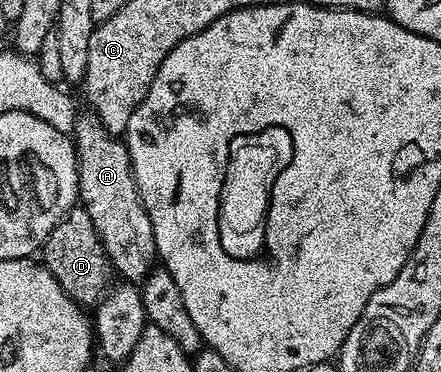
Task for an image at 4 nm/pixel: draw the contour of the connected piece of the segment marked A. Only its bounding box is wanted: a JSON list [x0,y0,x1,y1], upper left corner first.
[75,111,158,283]

